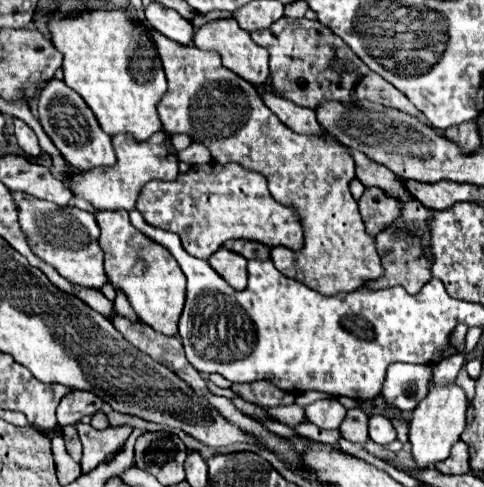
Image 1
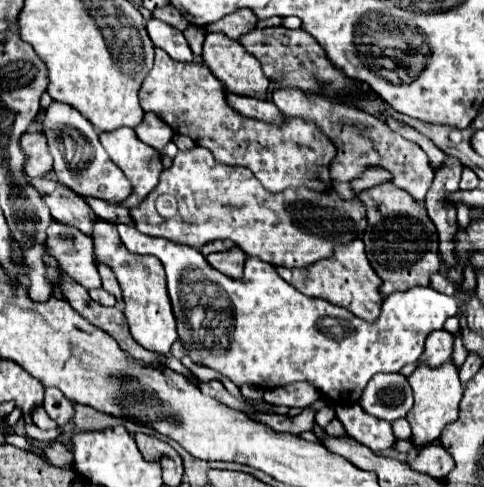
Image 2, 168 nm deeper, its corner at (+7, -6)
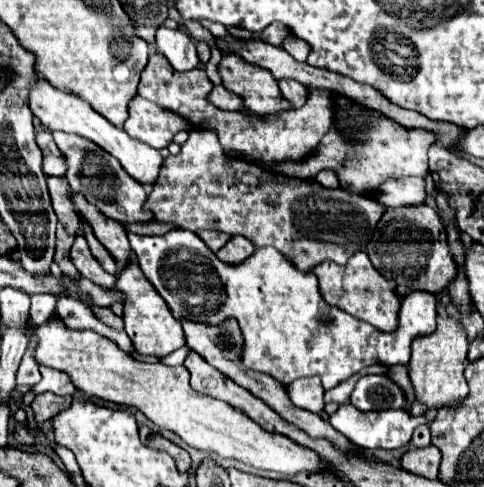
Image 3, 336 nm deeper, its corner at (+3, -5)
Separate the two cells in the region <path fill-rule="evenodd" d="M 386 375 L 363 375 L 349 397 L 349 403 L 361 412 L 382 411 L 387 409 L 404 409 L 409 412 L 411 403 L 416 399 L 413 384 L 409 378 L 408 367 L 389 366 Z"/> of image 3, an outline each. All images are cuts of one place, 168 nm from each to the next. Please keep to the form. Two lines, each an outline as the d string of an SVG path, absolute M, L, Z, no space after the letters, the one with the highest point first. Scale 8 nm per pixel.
M389 366L389 371L387 371L386 376L389 376L389 379L396 382L397 386L400 386L401 390L404 390L405 395L405 404L404 410L405 412L409 412L409 407L411 407L411 403L416 399L415 392L413 389L413 384L409 378L408 367L406 366Z
M363 375L349 397L349 403L361 412L404 409L404 390L389 376Z

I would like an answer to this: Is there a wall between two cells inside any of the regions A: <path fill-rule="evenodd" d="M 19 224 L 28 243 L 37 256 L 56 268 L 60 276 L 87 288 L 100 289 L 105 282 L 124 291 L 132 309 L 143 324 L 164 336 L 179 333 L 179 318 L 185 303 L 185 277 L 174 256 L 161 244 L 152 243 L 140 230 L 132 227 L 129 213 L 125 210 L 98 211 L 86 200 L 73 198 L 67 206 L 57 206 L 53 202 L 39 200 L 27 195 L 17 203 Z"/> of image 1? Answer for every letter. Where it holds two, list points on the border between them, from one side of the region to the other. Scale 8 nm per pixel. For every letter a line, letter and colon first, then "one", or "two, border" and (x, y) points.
A: two, border (70, 204), (93, 215), (100, 230), (98, 245), (102, 250), (103, 270), (109, 281)

